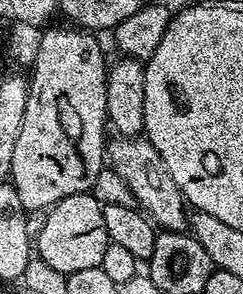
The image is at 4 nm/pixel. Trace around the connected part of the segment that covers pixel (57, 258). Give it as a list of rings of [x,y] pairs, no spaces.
[[[92,193],[76,194],[59,200],[44,215],[45,223],[35,234],[35,254],[42,258],[55,272],[66,276],[83,272],[83,268],[101,265],[103,254],[109,246],[107,224],[103,224],[103,205]]]

